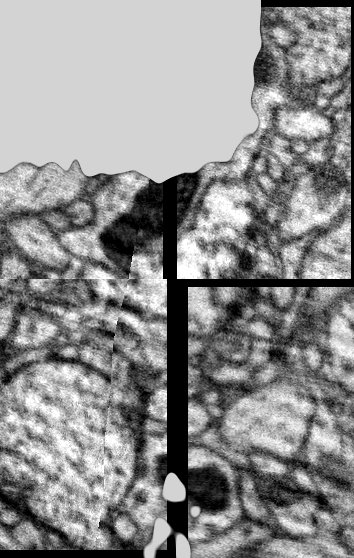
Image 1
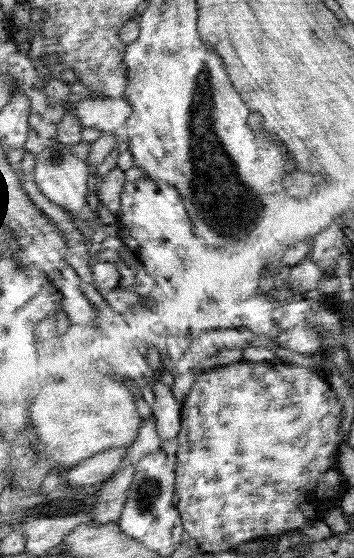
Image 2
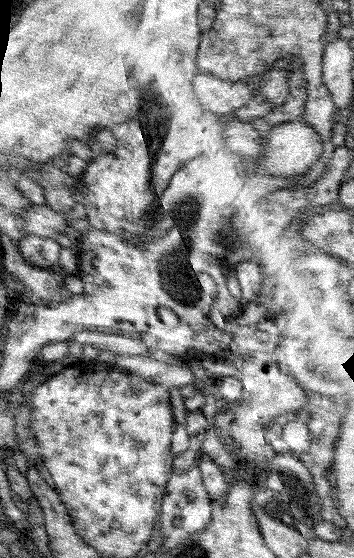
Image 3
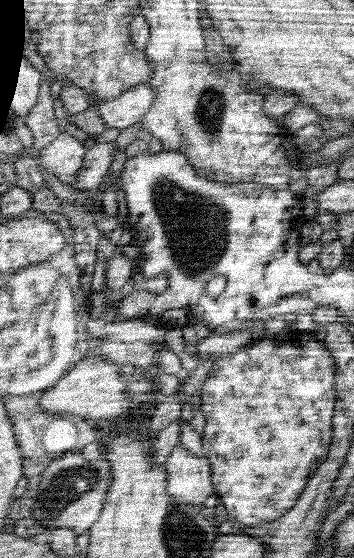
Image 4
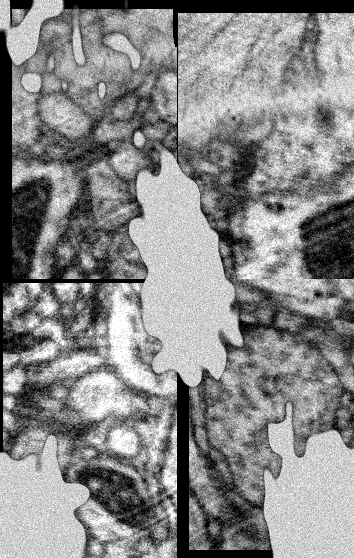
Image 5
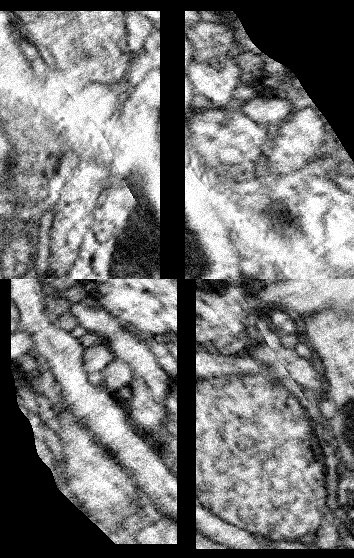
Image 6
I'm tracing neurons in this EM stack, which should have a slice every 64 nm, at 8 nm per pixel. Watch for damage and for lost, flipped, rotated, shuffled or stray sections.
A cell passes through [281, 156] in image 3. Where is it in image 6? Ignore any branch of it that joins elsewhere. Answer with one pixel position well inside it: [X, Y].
[215, 83]

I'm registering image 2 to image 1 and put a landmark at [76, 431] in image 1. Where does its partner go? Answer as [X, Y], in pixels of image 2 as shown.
[243, 432]

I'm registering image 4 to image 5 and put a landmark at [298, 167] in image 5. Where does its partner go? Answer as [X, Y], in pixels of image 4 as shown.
[237, 151]

